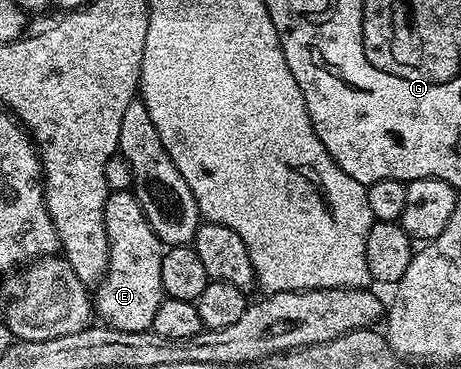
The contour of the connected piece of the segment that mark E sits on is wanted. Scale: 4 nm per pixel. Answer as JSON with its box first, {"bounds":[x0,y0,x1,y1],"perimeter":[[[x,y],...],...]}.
{"bounds":[93,191,165,330],"perimeter":[[[134,191],[111,192],[103,207],[108,236],[108,266],[93,292],[98,319],[117,330],[150,329],[157,306],[165,299],[161,286],[161,258],[165,245],[149,226]]]}

